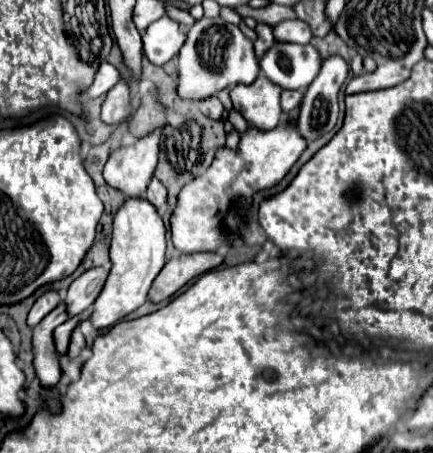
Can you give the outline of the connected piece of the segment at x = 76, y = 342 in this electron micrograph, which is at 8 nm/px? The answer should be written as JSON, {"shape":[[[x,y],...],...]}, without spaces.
{"shape":[[[77,326],[73,330],[73,336],[71,336],[71,344],[69,344],[69,356],[75,358],[81,350],[85,348],[85,336],[81,334],[81,326]]]}

